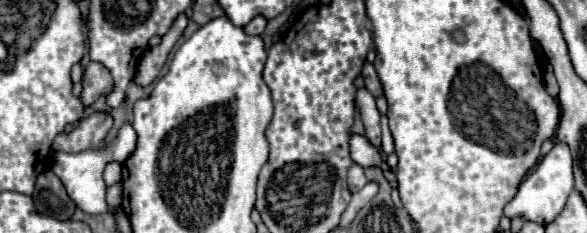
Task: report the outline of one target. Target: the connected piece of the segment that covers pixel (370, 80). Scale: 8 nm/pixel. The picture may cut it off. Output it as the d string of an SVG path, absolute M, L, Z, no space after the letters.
M365 62L362 67L361 76L365 81L365 87L375 98L383 95L383 89L373 64Z

